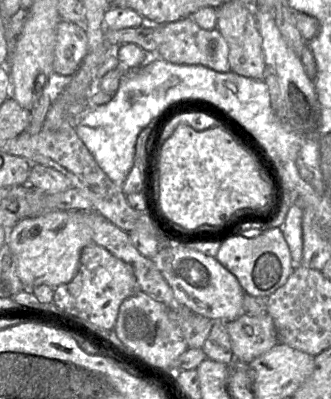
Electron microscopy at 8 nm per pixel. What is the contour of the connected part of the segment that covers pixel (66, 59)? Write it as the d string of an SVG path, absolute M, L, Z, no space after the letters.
M61 20L56 29L54 72L71 77L88 53L88 38L84 24Z

